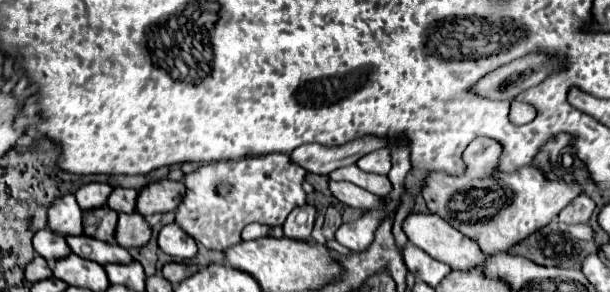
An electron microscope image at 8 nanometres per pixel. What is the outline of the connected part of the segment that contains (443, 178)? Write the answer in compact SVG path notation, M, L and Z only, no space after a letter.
M475 138L463 152L465 172L459 176L447 172L429 172L421 194L427 208L443 216L463 234L479 240L487 254L507 252L513 244L527 238L529 232L549 224L571 200L581 194L577 180L549 180L541 168L527 164L519 172L499 172L497 162L503 146L491 138Z

